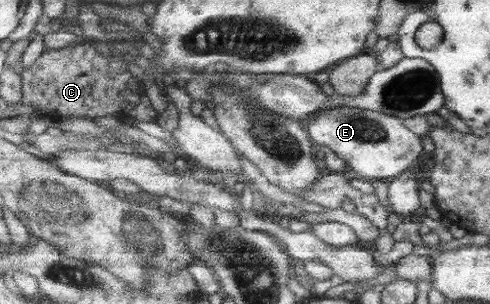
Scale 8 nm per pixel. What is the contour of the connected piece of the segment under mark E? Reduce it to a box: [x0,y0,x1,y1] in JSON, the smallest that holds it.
[304,107,424,181]

